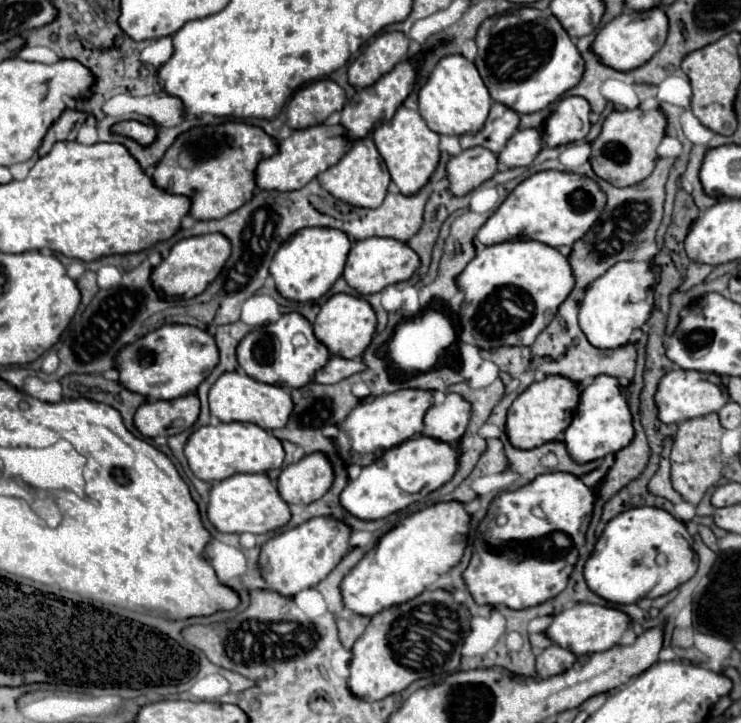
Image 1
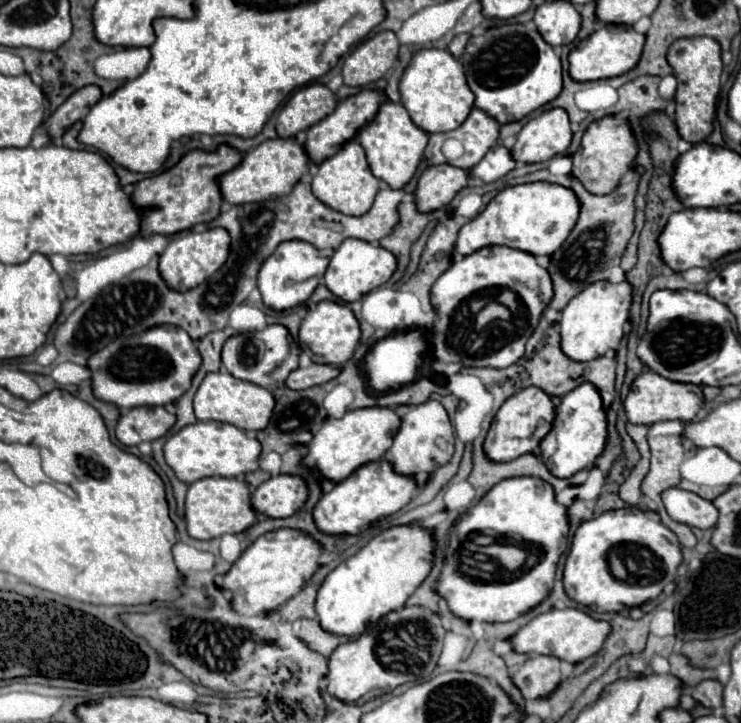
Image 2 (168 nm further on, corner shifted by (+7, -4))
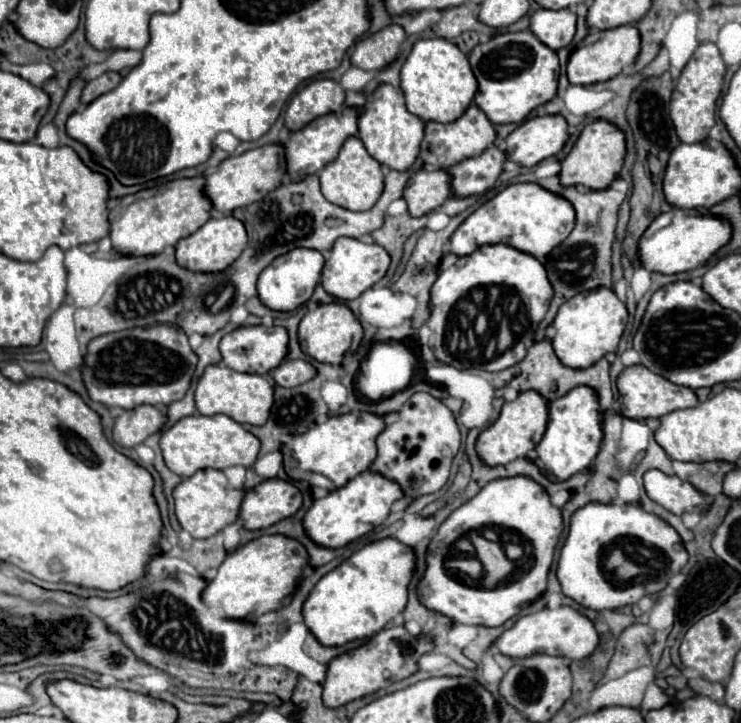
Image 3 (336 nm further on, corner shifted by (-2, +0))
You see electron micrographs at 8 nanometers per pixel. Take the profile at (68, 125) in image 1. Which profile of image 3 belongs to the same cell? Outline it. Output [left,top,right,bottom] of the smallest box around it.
[81,72,121,104]

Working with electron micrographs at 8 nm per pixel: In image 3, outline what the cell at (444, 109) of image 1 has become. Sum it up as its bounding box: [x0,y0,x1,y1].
[401,38,477,122]

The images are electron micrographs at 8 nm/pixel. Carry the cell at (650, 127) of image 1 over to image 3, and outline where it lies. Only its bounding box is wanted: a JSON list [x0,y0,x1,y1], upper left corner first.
[559,120,627,190]

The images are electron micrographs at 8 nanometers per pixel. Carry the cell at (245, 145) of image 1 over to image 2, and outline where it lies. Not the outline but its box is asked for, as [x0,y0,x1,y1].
[130,146,242,238]

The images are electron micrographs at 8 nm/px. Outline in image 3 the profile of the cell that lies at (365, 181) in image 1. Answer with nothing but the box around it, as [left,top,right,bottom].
[319,136,383,212]

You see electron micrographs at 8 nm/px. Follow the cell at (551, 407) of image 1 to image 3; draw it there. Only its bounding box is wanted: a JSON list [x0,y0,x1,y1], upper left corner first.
[477,390,549,466]

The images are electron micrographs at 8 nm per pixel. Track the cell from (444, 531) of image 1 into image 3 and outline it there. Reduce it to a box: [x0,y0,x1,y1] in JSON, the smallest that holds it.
[303,538,417,646]

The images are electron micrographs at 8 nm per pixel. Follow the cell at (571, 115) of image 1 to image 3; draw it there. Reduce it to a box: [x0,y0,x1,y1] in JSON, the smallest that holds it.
[507,114,569,166]

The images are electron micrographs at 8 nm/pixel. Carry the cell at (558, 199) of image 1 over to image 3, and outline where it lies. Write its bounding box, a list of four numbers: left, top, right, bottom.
[451,182,575,258]

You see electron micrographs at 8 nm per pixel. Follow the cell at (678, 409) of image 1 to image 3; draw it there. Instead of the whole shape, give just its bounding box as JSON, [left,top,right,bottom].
[617,364,699,420]

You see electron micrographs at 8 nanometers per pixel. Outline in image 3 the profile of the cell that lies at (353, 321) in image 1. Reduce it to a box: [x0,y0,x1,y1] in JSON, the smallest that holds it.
[299,302,363,364]

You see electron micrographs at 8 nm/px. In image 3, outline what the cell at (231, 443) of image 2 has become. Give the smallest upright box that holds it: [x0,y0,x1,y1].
[159,414,261,478]

